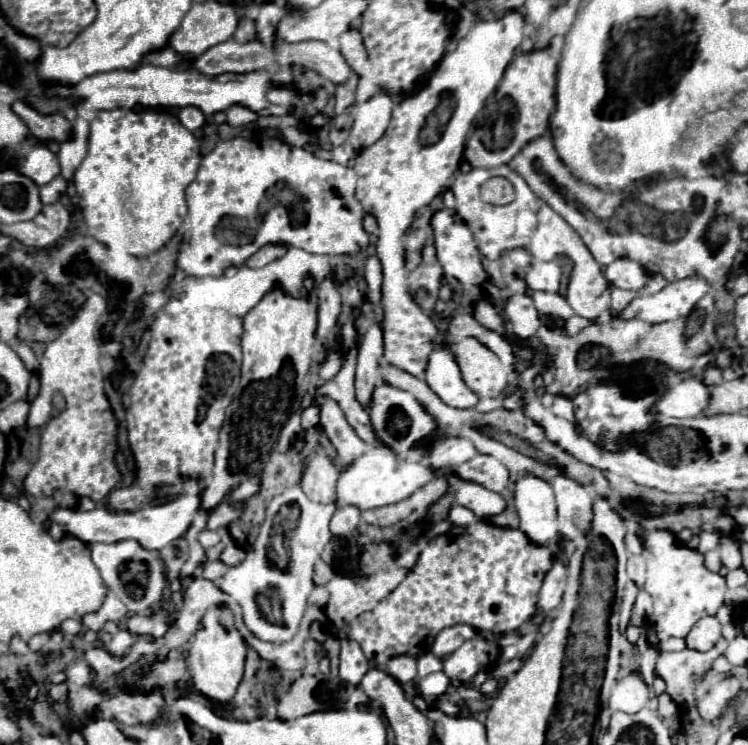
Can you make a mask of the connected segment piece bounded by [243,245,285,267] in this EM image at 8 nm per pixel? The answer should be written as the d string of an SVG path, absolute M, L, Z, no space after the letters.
M275 245L263 247L263 249L259 249L247 263L243 263L243 267L263 267L263 265L275 261L277 257L281 257L283 253L285 253L283 247L275 247Z

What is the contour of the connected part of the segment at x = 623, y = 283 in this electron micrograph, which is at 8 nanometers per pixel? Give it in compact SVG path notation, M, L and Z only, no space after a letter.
M631 259L613 261L611 265L603 267L603 275L613 287L627 289L627 291L637 291L647 283L645 267Z

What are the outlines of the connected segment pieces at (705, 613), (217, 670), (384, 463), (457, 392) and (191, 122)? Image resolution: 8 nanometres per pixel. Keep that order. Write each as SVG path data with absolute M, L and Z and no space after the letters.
M667 531L647 533L643 539L643 549L647 559L647 581L643 589L655 601L647 631L665 631L675 637L685 637L693 623L715 615L715 611L723 605L725 579L719 573L707 571L701 563L701 555L685 547L677 547L673 543L673 535Z
M225 607L207 611L201 629L191 639L191 649L187 657L189 669L193 671L193 689L201 693L205 699L229 703L243 679L245 655L247 655L247 647L233 625L231 613Z
M369 447L367 453L357 459L351 467L347 467L337 481L337 503L345 505L357 505L361 511L367 511L369 507L381 507L391 505L407 499L415 489L423 487L425 483L433 481L437 473L423 463L411 463L403 461L403 457L395 457L387 447Z
M445 349L433 351L429 355L423 379L429 385L429 389L439 397L439 401L451 405L453 409L471 409L479 401L477 395L473 395L461 381L459 367Z
M183 107L179 111L179 121L187 131L197 131L205 125L205 115L201 111L197 111L195 107Z

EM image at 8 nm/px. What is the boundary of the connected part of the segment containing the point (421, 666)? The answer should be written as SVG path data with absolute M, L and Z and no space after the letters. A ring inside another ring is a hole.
M425 653L423 657L417 659L417 671L419 671L421 677L425 677L425 675L429 675L433 671L441 671L441 669L443 669L441 661L435 655L431 655L431 653Z

